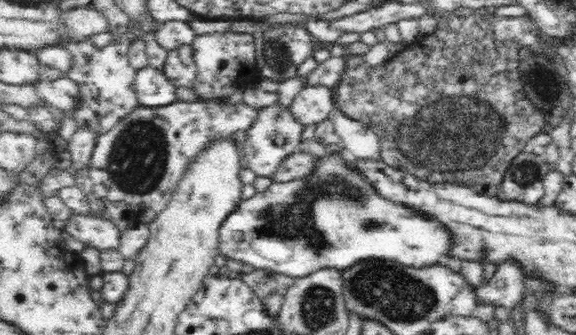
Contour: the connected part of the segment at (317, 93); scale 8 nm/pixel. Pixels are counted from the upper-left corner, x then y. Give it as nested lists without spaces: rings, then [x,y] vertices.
[[[323,86],[305,87],[288,106],[291,116],[304,127],[318,124],[328,118],[334,106],[333,89]]]

